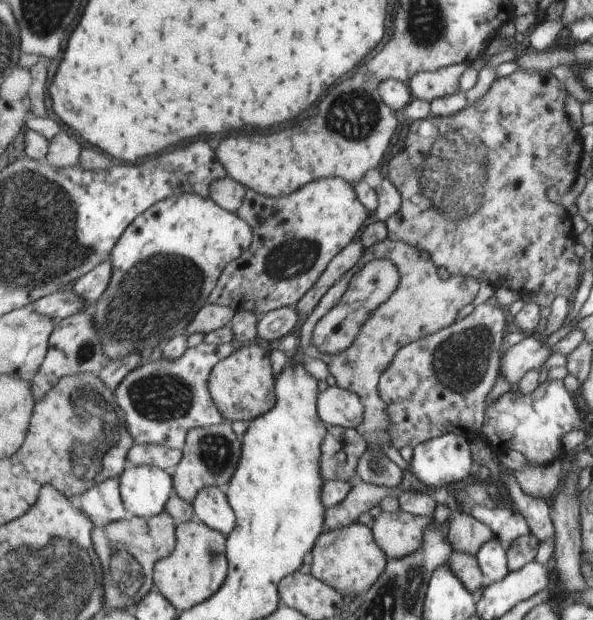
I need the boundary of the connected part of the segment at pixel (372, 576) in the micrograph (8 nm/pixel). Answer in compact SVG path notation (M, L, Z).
M359 521L345 528L326 531L313 549L310 563L312 577L335 589L341 596L362 596L388 570L389 557L380 549L371 526Z

